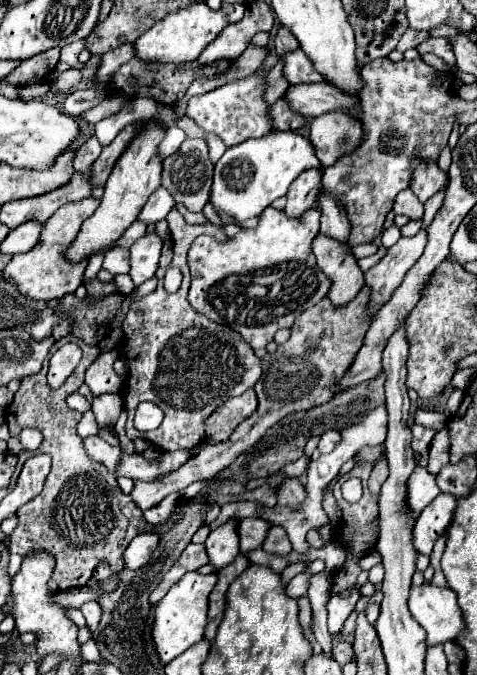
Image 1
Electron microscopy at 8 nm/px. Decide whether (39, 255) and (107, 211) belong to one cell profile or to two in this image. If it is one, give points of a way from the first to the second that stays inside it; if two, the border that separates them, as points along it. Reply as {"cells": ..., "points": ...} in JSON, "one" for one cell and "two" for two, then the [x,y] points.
{"cells":"two","points":[[88,260],[74,264],[64,258],[64,252],[75,241],[75,237],[77,237],[81,230],[81,225],[97,210],[100,200]]}

